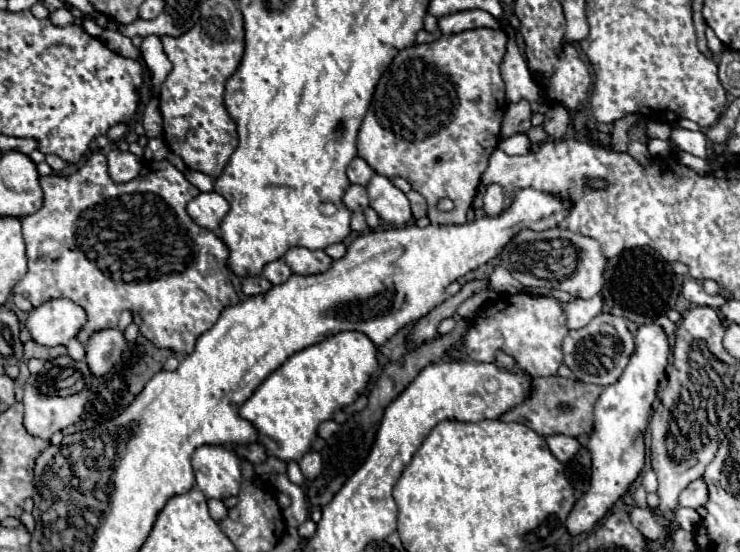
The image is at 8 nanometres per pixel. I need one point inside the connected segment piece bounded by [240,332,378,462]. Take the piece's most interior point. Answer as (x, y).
(287, 409)

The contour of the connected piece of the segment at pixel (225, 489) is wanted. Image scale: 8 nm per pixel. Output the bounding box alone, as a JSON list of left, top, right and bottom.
[192,446,242,500]

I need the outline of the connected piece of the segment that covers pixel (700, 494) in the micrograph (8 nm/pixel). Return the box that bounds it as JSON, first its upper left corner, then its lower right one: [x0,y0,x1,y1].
[678,480,708,508]

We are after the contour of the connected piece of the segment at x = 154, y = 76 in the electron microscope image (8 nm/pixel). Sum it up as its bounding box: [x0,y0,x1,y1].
[140,36,172,96]

